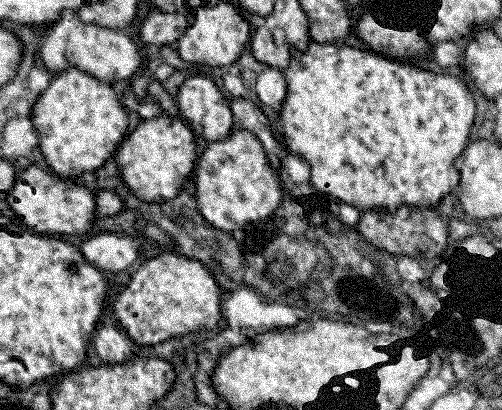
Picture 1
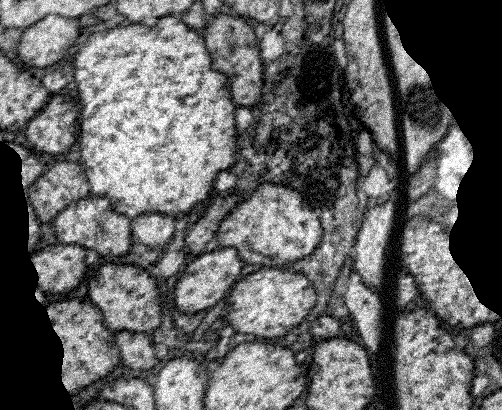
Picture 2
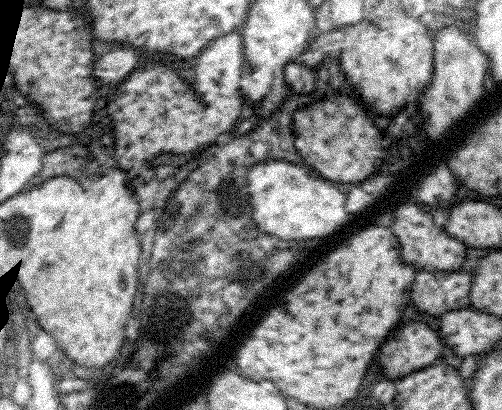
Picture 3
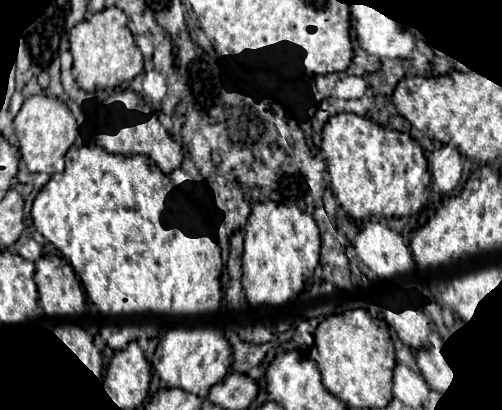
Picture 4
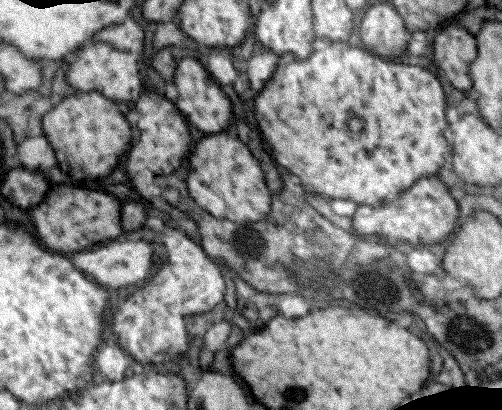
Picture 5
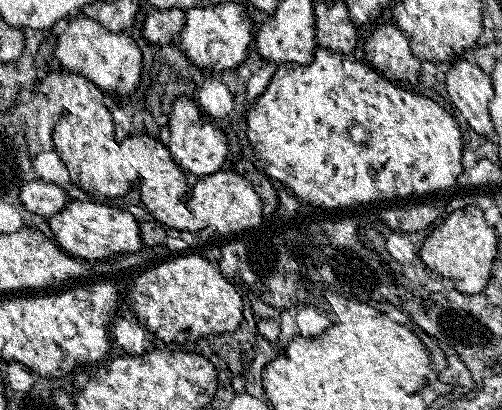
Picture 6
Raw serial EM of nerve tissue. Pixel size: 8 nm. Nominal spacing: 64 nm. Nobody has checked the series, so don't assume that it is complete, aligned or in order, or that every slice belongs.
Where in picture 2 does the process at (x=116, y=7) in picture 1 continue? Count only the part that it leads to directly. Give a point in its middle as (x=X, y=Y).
(x=138, y=394)

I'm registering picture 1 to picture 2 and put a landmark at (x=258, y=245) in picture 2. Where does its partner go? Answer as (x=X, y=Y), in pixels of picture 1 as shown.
(x=224, y=165)

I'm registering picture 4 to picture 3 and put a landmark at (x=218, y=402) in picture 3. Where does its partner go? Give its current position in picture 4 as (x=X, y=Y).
(x=52, y=109)

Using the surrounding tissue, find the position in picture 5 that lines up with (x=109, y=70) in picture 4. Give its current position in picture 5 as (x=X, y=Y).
(x=468, y=242)

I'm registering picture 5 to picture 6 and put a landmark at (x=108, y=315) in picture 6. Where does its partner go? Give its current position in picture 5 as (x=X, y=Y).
(x=94, y=344)

